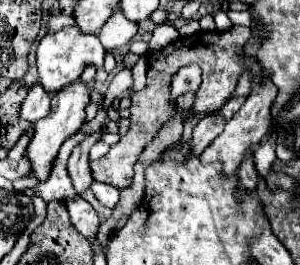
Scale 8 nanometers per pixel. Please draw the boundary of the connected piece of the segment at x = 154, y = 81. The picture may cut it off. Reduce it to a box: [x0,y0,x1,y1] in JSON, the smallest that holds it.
[91,25,265,189]

